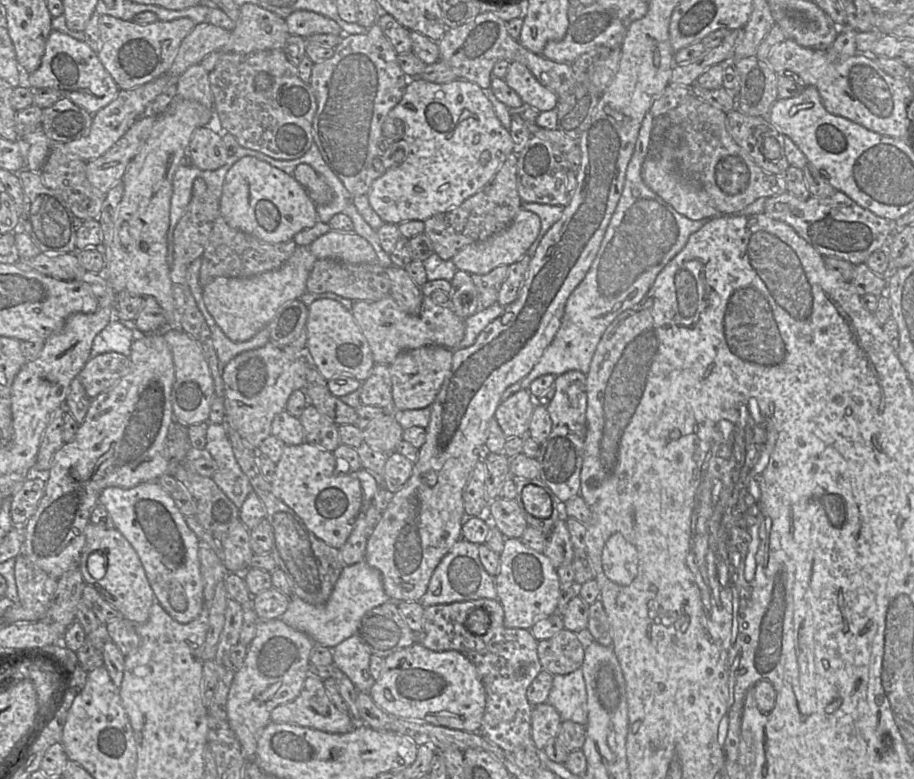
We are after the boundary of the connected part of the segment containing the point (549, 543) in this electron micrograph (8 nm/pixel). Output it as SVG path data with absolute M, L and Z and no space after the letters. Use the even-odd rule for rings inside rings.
M558 519L546 536L543 553L551 560L553 566L571 565L575 550L564 520Z

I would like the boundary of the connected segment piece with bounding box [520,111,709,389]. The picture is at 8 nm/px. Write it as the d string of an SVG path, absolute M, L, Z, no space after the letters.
M648 111L642 121L635 149L626 171L623 192L601 242L599 251L585 278L569 296L561 326L530 373L520 381L522 389L528 389L536 378L551 374L562 375L569 371L587 374L597 345L610 323L623 311L640 302L663 268L685 247L689 237L709 219L692 220L677 212L642 179L642 165L651 142L653 120L656 116Z

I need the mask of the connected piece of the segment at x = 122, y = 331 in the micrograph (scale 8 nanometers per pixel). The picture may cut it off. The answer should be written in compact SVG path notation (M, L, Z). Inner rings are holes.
M113 319L94 338L91 348L91 356L96 356L105 352L118 352L129 357L131 354L132 343L136 339L137 333L142 333L142 332L136 330L133 323L124 323L119 319Z

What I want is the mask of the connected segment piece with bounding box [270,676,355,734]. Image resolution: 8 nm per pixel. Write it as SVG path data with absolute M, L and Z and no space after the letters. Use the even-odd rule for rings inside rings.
M307 676L300 694L292 701L275 707L271 722L296 724L332 734L347 733L355 725L329 699L323 680Z

